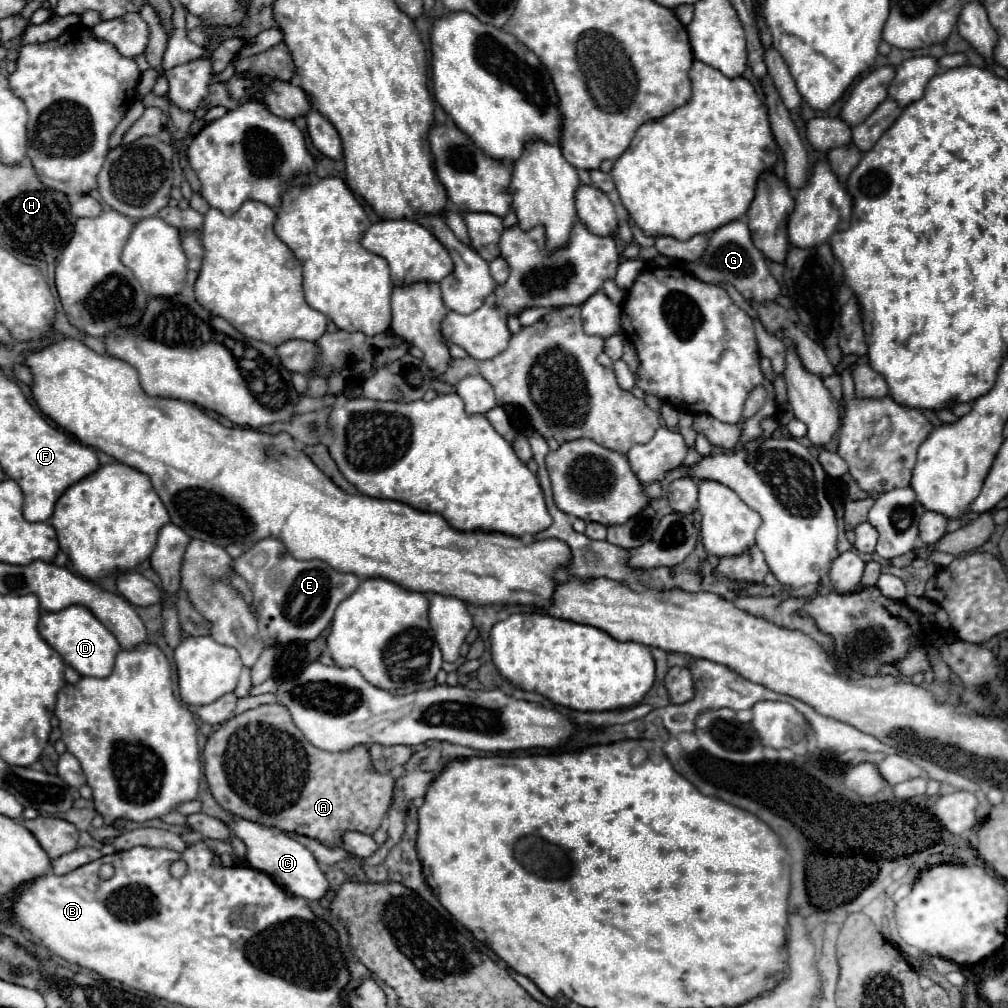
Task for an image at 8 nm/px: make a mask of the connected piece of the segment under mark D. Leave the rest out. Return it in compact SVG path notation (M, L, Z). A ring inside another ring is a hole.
M68 606L60 612L46 612L38 624L40 636L62 656L62 660L72 666L80 676L106 678L114 668L116 654L120 652L120 644L114 634L86 608L86 606Z

